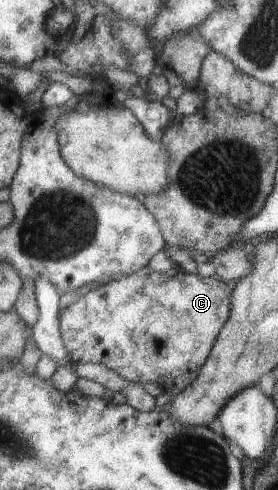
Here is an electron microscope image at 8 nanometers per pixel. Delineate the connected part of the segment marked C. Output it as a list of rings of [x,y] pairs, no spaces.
[[[145,266],[131,275],[122,277],[118,281],[109,282],[87,292],[66,310],[61,311],[60,330],[62,331],[62,338],[64,339],[67,349],[70,351],[74,366],[93,362],[94,364],[101,364],[107,366],[109,369],[115,370],[131,382],[143,384],[147,382],[159,383],[167,392],[169,392],[172,387],[179,387],[181,390],[184,390],[198,379],[199,372],[203,365],[206,364],[215,342],[218,340],[219,334],[225,327],[227,320],[230,319],[231,288],[231,283],[228,284],[228,282],[217,278],[215,275],[202,277],[201,275],[186,273],[185,270],[180,267],[166,272],[160,272],[151,270],[151,267]]]

